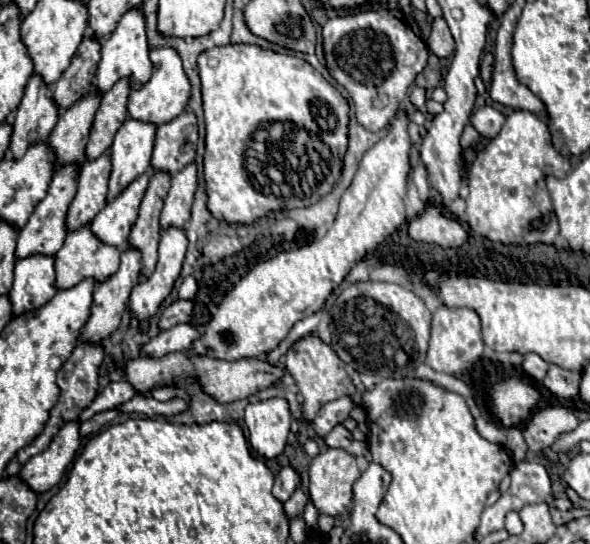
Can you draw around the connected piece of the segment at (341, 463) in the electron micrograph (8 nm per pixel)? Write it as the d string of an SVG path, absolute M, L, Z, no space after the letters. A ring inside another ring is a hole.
M327 448L325 452L319 452L309 466L309 498L317 506L321 514L339 516L345 510L349 510L353 502L353 484L361 476L357 468L357 458L345 452L343 448Z

